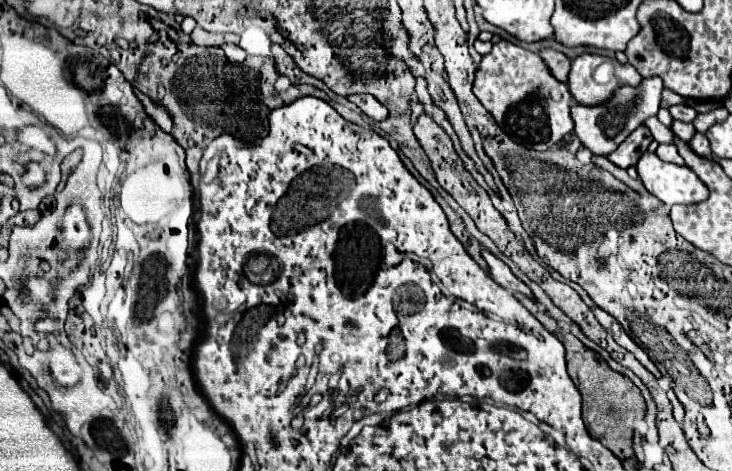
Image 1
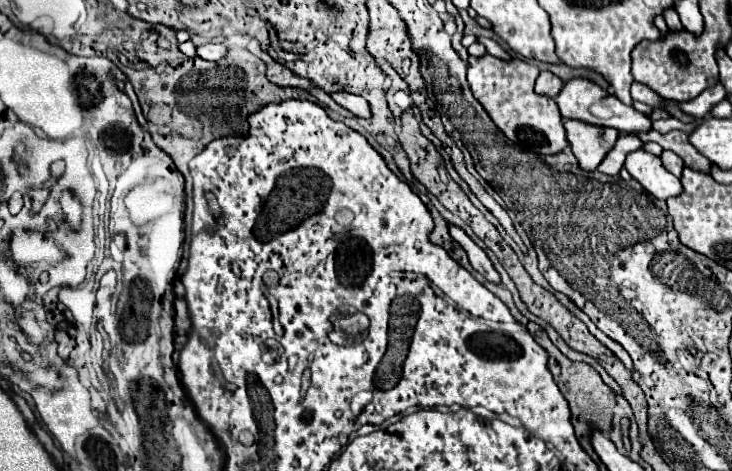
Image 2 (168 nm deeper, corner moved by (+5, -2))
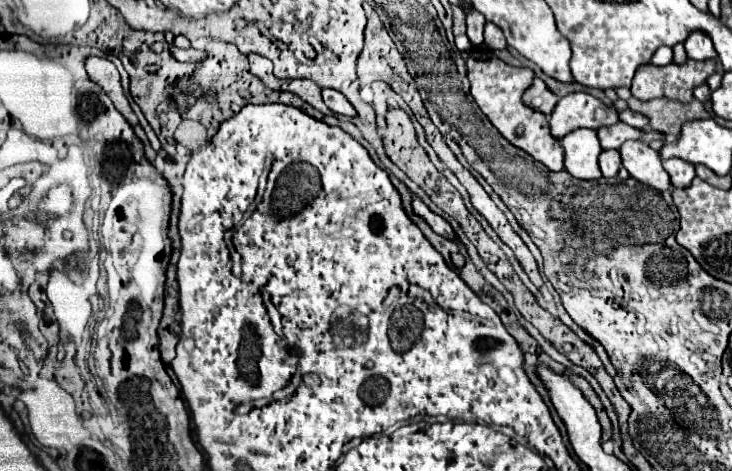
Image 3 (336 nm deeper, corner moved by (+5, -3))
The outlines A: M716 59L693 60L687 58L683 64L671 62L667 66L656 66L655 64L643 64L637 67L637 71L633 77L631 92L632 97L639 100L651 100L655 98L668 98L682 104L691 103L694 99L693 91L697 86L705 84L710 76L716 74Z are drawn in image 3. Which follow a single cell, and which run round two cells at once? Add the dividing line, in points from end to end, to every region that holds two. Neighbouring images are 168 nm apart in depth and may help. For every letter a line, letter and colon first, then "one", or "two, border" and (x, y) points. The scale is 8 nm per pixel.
A: one

